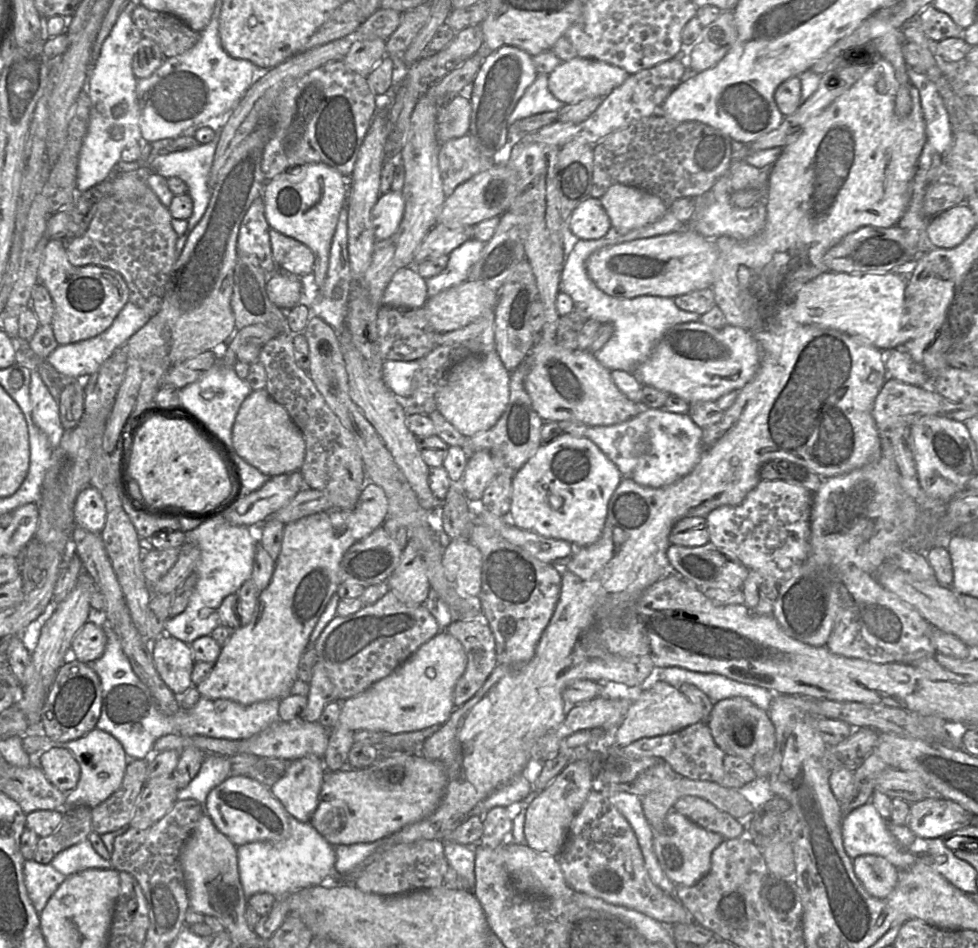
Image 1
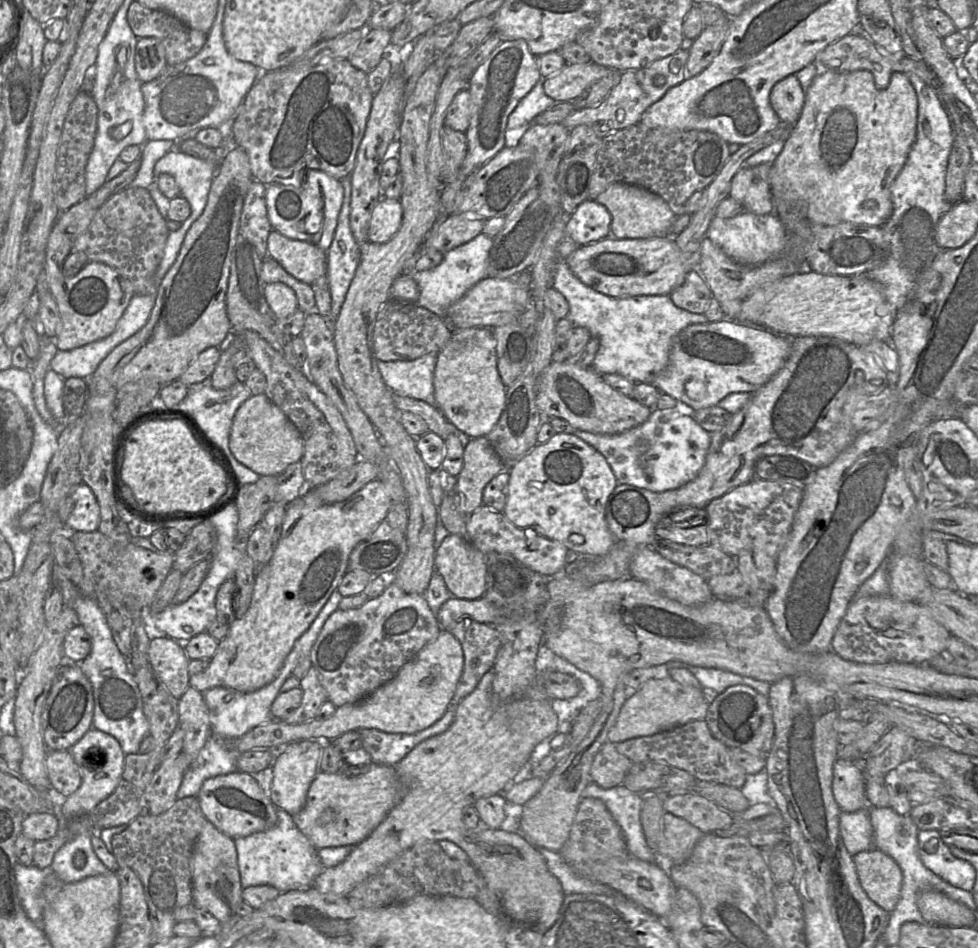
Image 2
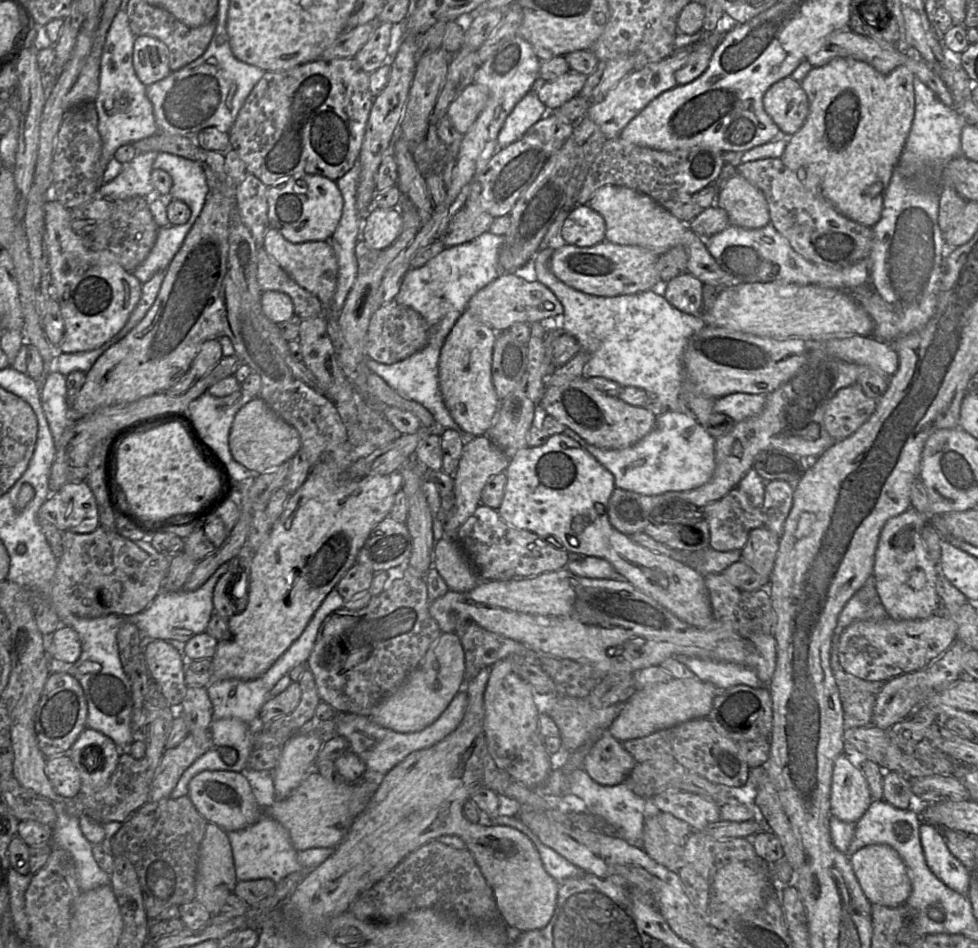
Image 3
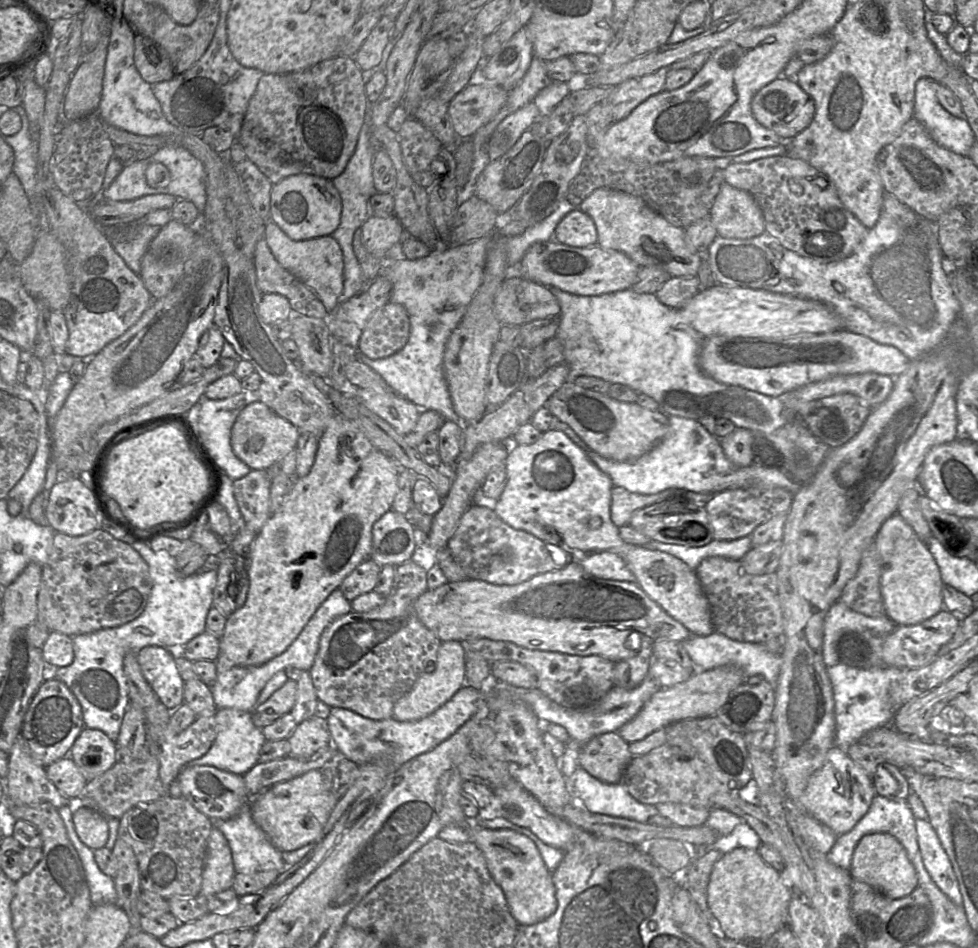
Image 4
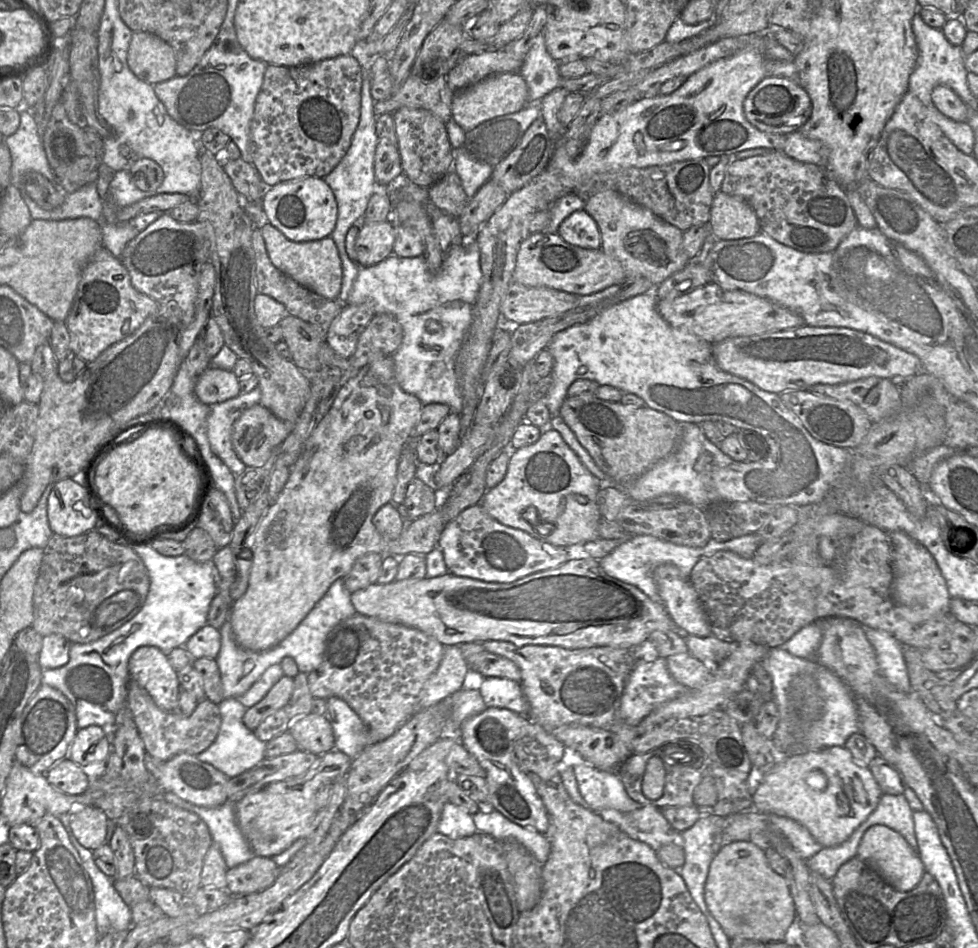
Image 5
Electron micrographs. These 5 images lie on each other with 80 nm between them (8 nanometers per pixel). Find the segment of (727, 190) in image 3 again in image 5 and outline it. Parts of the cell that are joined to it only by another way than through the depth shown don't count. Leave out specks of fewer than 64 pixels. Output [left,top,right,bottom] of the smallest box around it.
[709,192,761,240]

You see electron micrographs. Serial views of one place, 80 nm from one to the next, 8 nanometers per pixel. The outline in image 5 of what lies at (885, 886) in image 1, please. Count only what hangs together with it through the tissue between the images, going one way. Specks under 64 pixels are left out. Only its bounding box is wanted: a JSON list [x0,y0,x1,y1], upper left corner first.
[856,825,925,892]

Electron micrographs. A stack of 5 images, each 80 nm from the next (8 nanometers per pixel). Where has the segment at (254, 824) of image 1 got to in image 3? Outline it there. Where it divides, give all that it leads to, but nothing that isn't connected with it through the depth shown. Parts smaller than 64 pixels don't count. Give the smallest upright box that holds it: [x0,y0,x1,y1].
[187,771,264,832]

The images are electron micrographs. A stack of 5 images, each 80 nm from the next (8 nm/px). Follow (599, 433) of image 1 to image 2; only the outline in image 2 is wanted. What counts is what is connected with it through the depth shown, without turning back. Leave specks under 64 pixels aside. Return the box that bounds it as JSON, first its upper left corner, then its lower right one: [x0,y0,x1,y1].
[574,409,711,492]

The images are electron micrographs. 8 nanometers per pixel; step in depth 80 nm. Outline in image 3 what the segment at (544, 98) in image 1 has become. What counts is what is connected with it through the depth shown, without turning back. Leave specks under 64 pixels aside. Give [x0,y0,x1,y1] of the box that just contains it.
[498,91,548,149]

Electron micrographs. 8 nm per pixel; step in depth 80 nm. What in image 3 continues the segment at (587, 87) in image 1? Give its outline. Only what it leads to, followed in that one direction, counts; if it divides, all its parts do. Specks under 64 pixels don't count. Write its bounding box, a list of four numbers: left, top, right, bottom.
[537,70,587,111]

